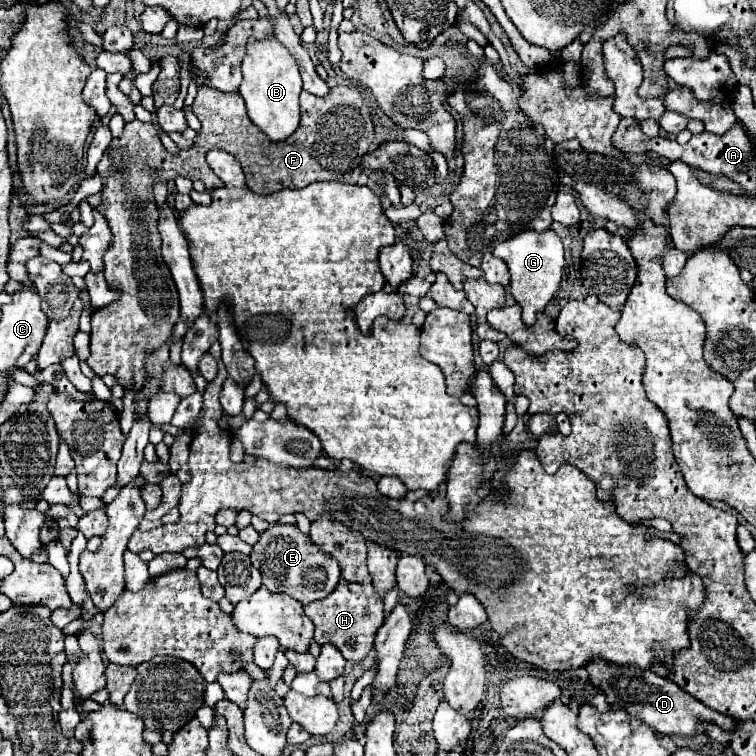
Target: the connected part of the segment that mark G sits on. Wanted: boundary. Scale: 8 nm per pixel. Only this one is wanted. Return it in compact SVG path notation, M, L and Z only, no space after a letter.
M523 230L521 234L515 234L513 238L497 244L493 254L509 266L511 292L513 292L517 304L523 308L523 322L533 324L535 316L545 310L547 302L557 292L561 276L563 276L565 260L563 260L561 238L553 230L545 230L545 232Z

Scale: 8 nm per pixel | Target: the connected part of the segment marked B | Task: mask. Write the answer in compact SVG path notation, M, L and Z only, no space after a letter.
M275 36L263 40L249 38L241 70L243 70L243 82L239 86L239 94L247 104L247 114L251 122L259 126L273 142L289 138L299 126L301 76L295 58Z

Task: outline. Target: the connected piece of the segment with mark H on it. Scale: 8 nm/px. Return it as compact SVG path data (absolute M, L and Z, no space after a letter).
M339 582L337 588L327 598L304 606L304 612L315 624L315 642L333 644L343 654L345 660L355 662L355 664L361 664L367 658L367 654L371 652L375 632L385 618L383 600L377 598L377 594L371 594L371 592L353 594L353 592L349 592L345 582Z

